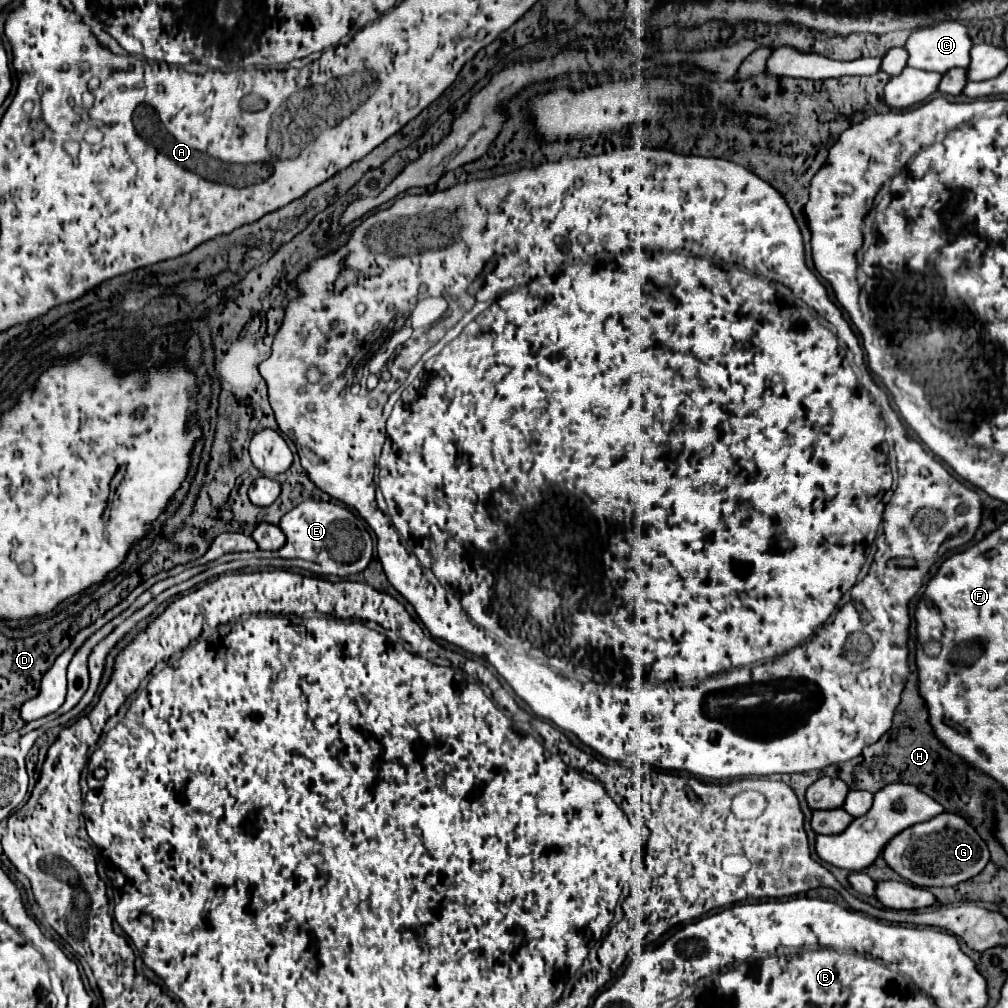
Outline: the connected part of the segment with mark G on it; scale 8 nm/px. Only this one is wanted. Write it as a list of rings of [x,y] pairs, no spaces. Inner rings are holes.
[[[938,814],[928,822],[914,824],[904,832],[896,834],[882,850],[882,858],[886,864],[898,872],[904,880],[912,882],[914,886],[932,888],[932,886],[956,886],[958,882],[970,880],[972,876],[980,874],[990,860],[988,848],[978,832],[958,814]],[[928,848],[934,850],[932,858],[928,856]]]

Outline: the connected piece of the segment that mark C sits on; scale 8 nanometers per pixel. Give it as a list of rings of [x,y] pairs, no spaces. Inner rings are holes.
[[[956,20],[950,22],[938,22],[934,26],[916,30],[910,34],[906,46],[908,50],[908,66],[912,68],[920,68],[920,70],[928,70],[928,68],[966,68],[970,64],[970,48],[972,48],[972,40],[968,36],[968,28]]]

